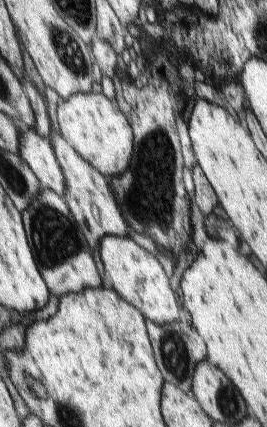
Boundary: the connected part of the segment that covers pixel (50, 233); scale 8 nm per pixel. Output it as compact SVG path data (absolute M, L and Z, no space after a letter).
M43 188L33 197L28 209L22 211L22 221L36 267L50 293L57 299L68 293L80 293L84 289L98 289L101 286L98 265L92 256L93 251L90 251L80 224L76 223L64 198L51 189Z

